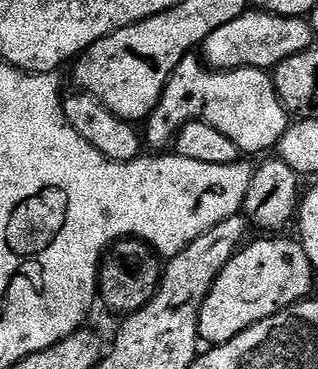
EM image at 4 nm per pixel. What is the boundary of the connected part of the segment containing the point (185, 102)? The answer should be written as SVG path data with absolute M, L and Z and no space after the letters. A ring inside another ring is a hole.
M189 54L186 58L182 58L182 62L178 62L174 74L168 79L168 84L165 86L160 100L147 118L147 147L149 144L152 147L149 149L152 150L167 149L164 147L167 144L169 147L182 130L182 126L186 126L191 120L201 120L214 126L214 130L222 130L222 134L226 134L226 138L230 138L230 142L239 146L241 153L264 152L260 154L268 154L271 153L268 151L283 138L284 131L288 128L288 120L290 121L290 113L284 109L284 103L278 98L271 75L265 69L235 68L229 72L217 72L216 69L203 63L199 55Z

